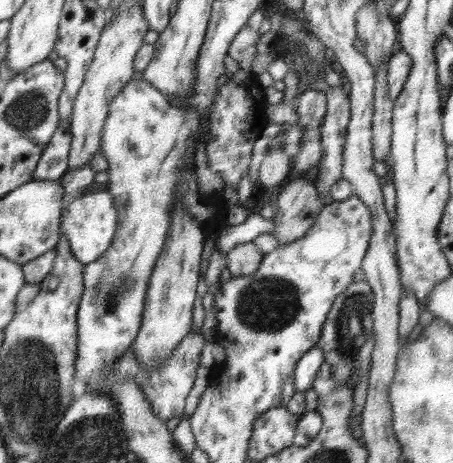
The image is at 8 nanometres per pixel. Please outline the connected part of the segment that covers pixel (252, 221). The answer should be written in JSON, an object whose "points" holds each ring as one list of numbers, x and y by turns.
{"points":[[252,214,242,224,227,226,217,239,217,250,227,253,240,243,253,242,262,233,274,232,274,221,264,219,260,214]]}

